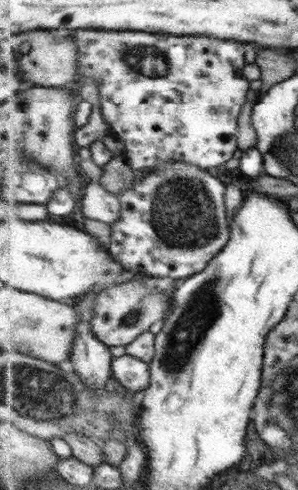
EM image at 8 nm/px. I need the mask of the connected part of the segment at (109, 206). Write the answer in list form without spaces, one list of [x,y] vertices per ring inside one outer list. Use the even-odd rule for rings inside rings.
[[[92,159],[82,160],[80,164],[82,164],[82,170],[88,178],[84,199],[82,200],[84,216],[86,219],[114,224],[122,218],[122,201],[120,201],[120,196],[108,192],[104,186],[100,185],[99,180],[104,170]]]

